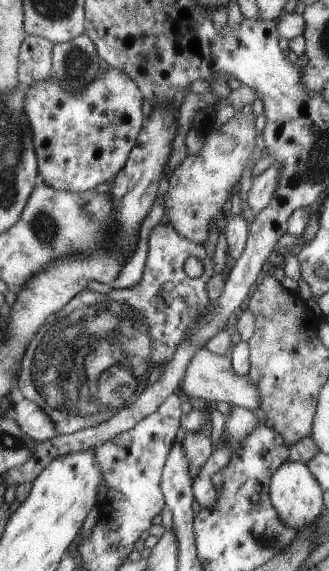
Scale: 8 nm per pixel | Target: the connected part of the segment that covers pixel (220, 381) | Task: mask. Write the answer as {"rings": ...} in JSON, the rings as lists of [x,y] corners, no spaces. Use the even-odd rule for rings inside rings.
{"rings":[[[205,346],[199,347],[189,359],[185,372],[178,382],[177,393],[182,400],[189,400],[194,406],[199,402],[211,404],[221,400],[232,403],[235,407],[245,407],[250,410],[259,407],[257,388],[254,384],[250,384],[246,375],[237,376],[232,371],[229,359],[223,355],[210,353]]]}

